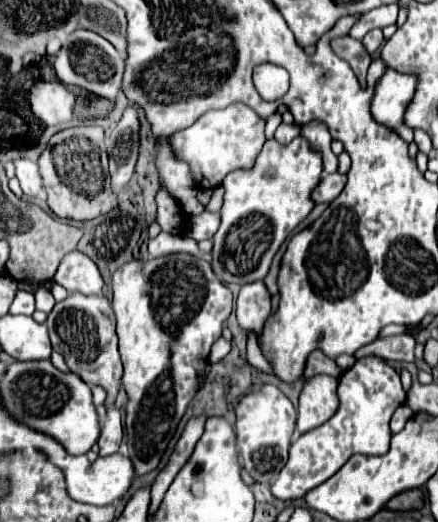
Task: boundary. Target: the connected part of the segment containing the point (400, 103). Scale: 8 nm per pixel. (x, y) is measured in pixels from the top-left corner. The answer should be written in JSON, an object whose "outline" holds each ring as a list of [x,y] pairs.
{"outline":[[[385,69],[385,73],[379,77],[375,85],[375,93],[371,99],[373,119],[397,133],[405,143],[413,141],[413,129],[409,129],[401,121],[401,117],[405,113],[405,105],[409,105],[409,101],[413,99],[415,85],[415,77],[397,73],[393,69]]]}

